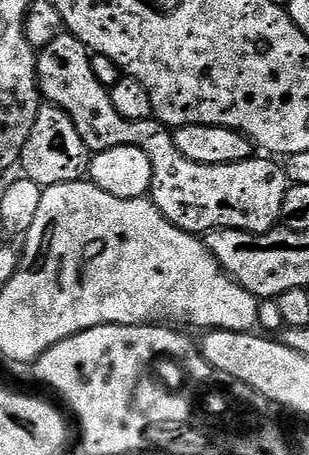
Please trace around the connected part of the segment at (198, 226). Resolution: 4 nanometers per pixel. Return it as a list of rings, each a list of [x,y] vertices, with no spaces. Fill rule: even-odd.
[[[62,31],[37,53],[37,86],[41,88],[42,98],[71,115],[71,123],[75,123],[75,131],[79,131],[79,139],[83,139],[90,154],[111,151],[111,147],[120,145],[139,147],[151,159],[153,204],[175,227],[188,233],[204,235],[215,229],[267,233],[278,228],[283,195],[287,195],[290,187],[284,164],[265,155],[226,165],[191,163],[179,155],[170,126],[156,119],[128,121],[115,111],[109,89],[91,71],[92,62],[84,43],[68,31]]]

